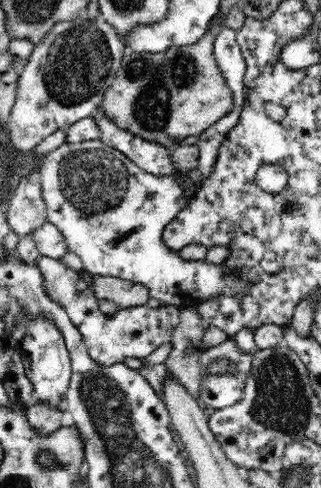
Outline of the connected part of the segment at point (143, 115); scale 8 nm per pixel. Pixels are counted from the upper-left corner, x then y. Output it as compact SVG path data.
M212 26L198 42L178 47L170 47L160 52L140 52L122 58L113 83L104 93L101 102L107 118L126 131L132 131L148 141L160 142L162 145L173 145L183 138L198 135L206 128L213 126L220 118L232 113L234 93L224 78L223 71L215 58L213 43L223 26Z

